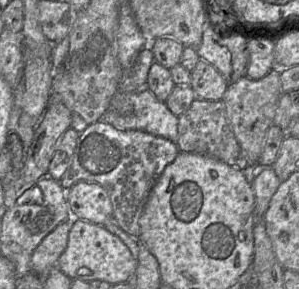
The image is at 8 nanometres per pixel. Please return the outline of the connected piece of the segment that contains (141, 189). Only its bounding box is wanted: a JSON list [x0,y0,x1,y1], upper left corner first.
[60,120,179,238]

